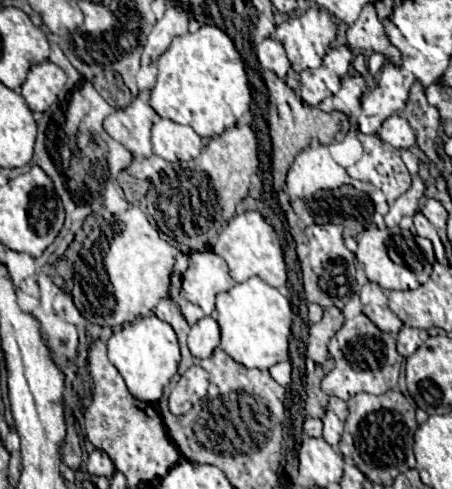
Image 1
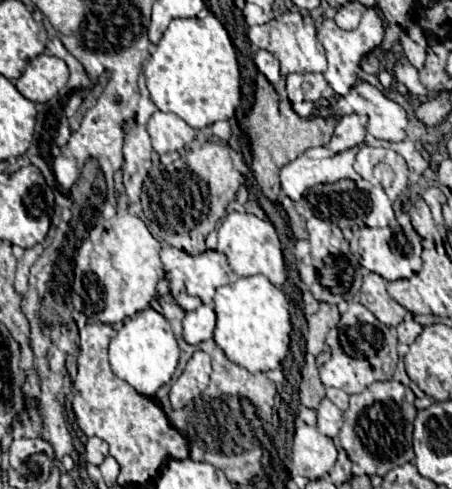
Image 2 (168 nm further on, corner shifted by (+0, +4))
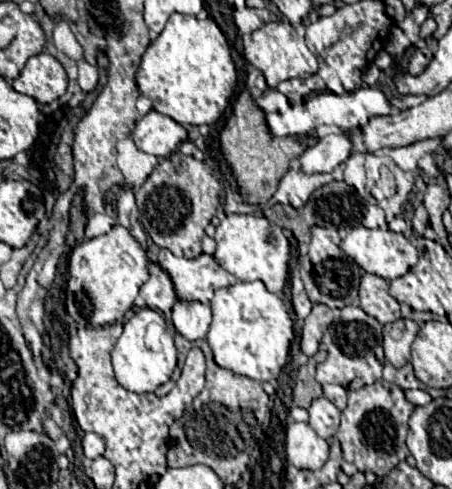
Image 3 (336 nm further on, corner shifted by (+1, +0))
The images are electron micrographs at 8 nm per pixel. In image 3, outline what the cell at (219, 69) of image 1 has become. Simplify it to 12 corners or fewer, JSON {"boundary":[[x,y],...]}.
{"boundary":[[173,14],[137,68],[181,126],[213,124],[237,72],[211,18]]}

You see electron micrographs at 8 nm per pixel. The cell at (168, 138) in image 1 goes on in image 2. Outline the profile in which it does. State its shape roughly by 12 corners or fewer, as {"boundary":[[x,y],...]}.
{"boundary":[[154,112],[148,120],[152,148],[178,152],[198,132],[182,118]]}

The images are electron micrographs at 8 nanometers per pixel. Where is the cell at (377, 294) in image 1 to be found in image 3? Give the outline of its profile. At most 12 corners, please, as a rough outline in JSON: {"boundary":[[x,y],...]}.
{"boundary":[[375,274],[361,278],[361,308],[381,324],[401,318],[389,282]]}

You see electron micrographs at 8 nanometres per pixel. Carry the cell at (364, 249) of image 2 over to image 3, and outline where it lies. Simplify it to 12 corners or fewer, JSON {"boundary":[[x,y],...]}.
{"boundary":[[357,226],[341,250],[385,280],[411,268],[397,234]]}

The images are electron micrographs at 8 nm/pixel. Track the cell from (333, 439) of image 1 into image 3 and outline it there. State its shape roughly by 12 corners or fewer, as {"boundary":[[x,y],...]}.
{"boundary":[[325,396],[309,406],[309,426],[325,440],[339,428],[341,410]]}

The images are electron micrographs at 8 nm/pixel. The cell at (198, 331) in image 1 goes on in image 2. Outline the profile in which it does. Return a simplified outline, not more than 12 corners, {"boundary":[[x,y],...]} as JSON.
{"boundary":[[210,306],[184,318],[184,340],[198,346],[214,336],[216,314]]}

